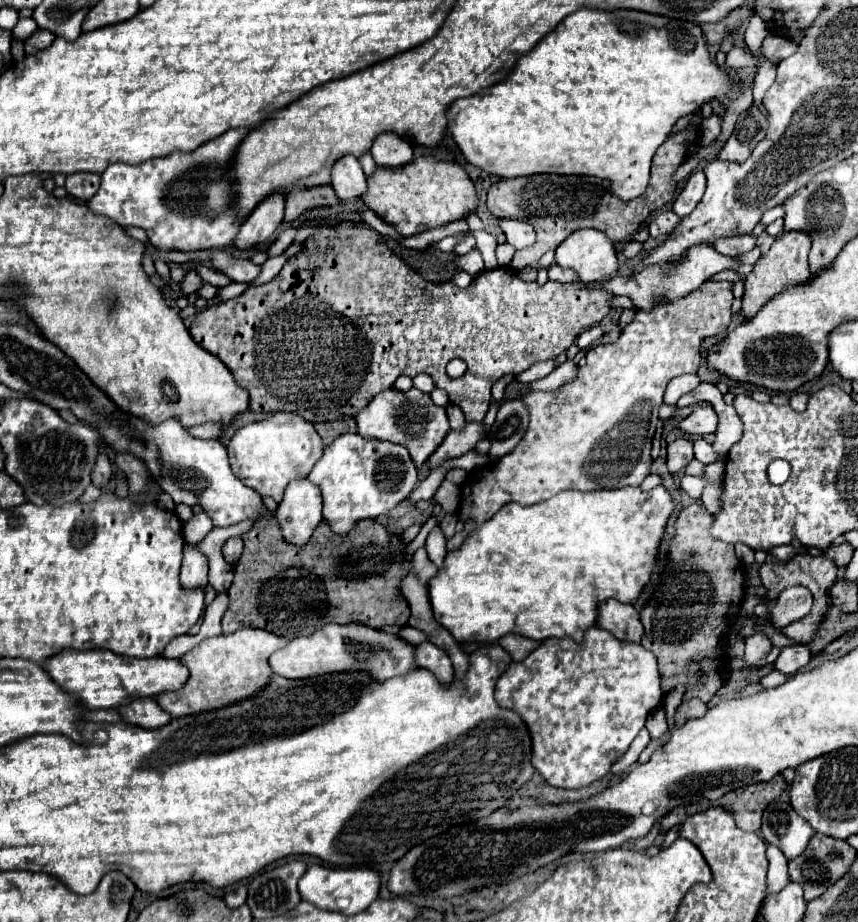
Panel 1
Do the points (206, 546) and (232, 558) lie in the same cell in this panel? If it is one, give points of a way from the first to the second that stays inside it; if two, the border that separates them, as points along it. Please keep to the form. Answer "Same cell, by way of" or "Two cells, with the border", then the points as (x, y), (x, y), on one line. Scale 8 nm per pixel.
Two cells, with the border (223, 550), (224, 544), (228, 541), (228, 538), (233, 538), (236, 536), (241, 537)

